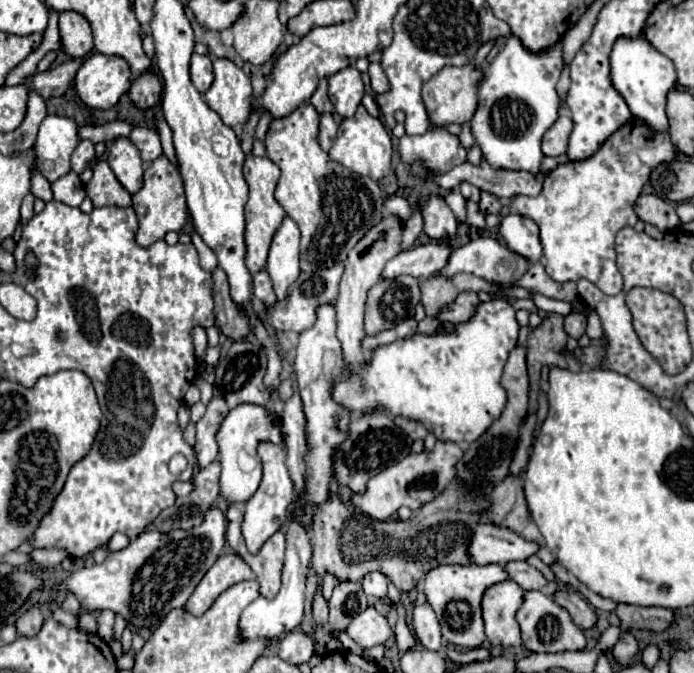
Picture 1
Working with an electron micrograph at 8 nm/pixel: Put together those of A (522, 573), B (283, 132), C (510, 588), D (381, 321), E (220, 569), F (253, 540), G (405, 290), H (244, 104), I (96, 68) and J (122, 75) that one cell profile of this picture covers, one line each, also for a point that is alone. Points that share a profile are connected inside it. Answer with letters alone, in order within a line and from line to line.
A
B
C
D G
E
F
H
I J

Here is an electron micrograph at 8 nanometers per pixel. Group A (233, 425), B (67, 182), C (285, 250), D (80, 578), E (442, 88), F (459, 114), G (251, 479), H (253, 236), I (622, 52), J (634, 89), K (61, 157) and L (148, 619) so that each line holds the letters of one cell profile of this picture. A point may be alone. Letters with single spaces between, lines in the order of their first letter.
A G
B
C
D L
E F
H
I J
K

